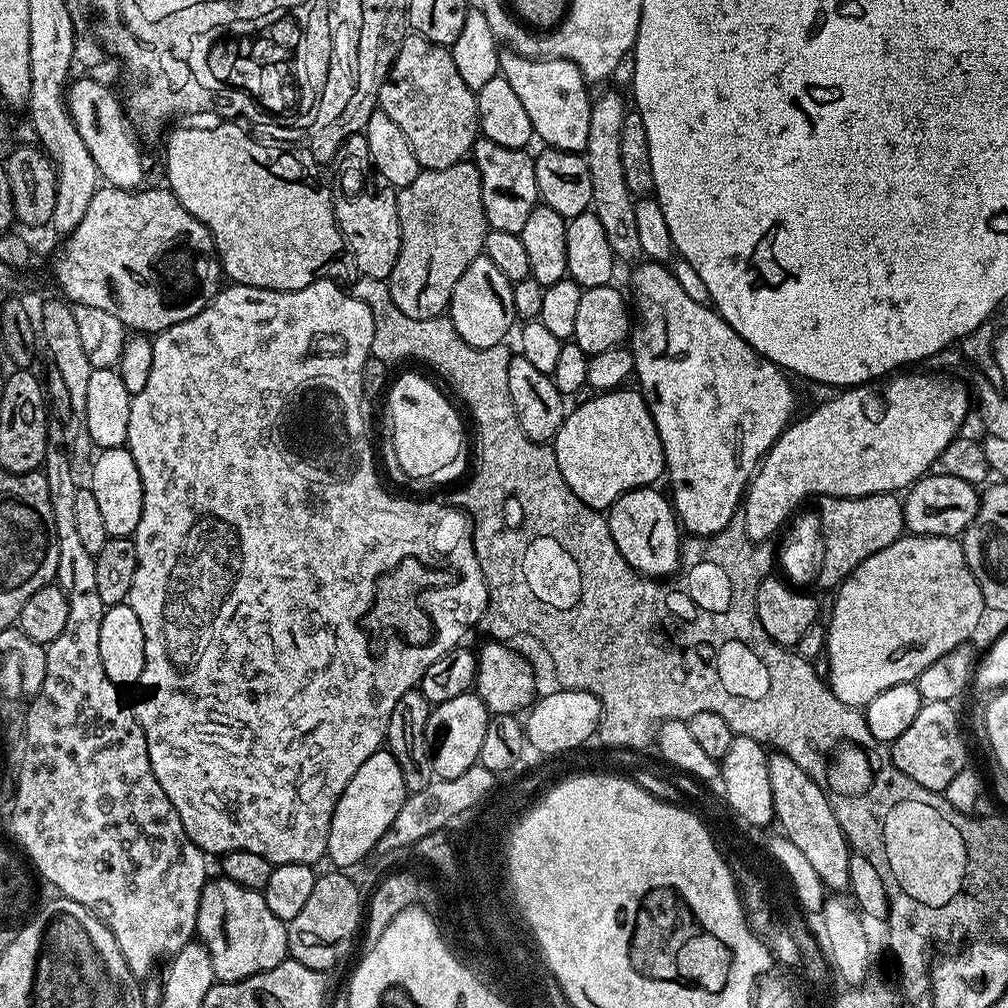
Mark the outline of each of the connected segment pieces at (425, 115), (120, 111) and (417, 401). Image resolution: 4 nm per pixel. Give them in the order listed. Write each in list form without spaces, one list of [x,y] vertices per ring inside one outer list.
[[[409,34],[400,43],[398,54],[392,60],[388,76],[380,83],[379,111],[390,114],[391,120],[406,134],[410,146],[414,150],[414,158],[418,158],[421,169],[446,170],[446,166],[454,166],[465,159],[472,151],[472,145],[478,139],[480,119],[476,109],[476,93],[470,91],[466,82],[458,75],[454,67],[454,58],[445,45],[430,42],[424,36]]]
[[[84,75],[81,80],[73,79],[66,89],[68,113],[72,115],[74,126],[78,126],[78,134],[82,134],[82,142],[86,142],[86,150],[90,150],[90,158],[94,158],[100,180],[114,188],[139,189],[145,183],[144,160],[140,157],[137,133],[125,105],[102,81]]]
[[[404,372],[395,380],[396,377],[387,389],[386,401],[397,466],[410,479],[429,480],[432,484],[448,484],[460,475],[463,477],[464,467],[470,464],[470,452],[464,449],[464,424],[456,413],[457,405],[452,405],[426,377],[416,372]]]

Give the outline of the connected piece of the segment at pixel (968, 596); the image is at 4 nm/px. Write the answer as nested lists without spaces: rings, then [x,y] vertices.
[[[905,534],[900,539],[895,540],[886,550],[878,550],[870,558],[866,558],[852,571],[843,584],[835,589],[836,601],[832,604],[832,621],[826,624],[826,661],[828,660],[828,672],[826,671],[826,683],[838,698],[838,702],[845,704],[847,708],[863,709],[882,690],[890,690],[890,686],[899,684],[910,684],[917,676],[930,666],[930,662],[938,662],[950,650],[967,645],[968,639],[976,632],[976,627],[980,624],[980,619],[986,615],[982,590],[970,570],[970,566],[964,557],[964,546],[959,539],[950,536],[917,536],[915,534]]]

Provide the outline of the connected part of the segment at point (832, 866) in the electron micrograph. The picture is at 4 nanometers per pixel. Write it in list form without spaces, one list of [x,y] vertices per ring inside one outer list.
[[[773,751],[768,758],[771,798],[774,801],[774,818],[780,824],[781,833],[809,859],[810,866],[817,871],[825,889],[831,893],[845,893],[849,886],[849,858],[852,855],[844,831],[834,817],[827,791],[792,758],[783,752]]]

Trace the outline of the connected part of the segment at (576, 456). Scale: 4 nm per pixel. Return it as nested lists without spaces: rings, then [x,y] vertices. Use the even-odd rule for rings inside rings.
[[[613,390],[593,395],[593,400],[580,404],[565,415],[562,426],[554,441],[554,451],[558,458],[558,470],[562,470],[562,478],[566,478],[566,486],[574,490],[574,494],[586,506],[597,510],[607,510],[612,503],[626,491],[636,488],[647,488],[655,485],[656,479],[665,475],[664,451],[658,430],[654,426],[654,418],[639,391]]]

